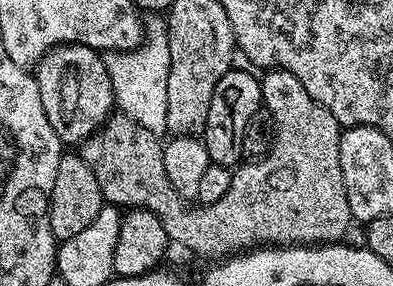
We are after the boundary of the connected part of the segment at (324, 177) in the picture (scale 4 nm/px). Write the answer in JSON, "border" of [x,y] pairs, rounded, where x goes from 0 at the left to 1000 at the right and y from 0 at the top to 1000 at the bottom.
{"border":[[[682,241],[664,259],[662,280],[667,287],[667,367],[687,385],[700,434],[697,497],[687,503],[687,521],[667,549],[628,559],[623,570],[608,573],[603,587],[593,594],[590,643],[580,650],[580,668],[565,692],[550,696],[550,710],[506,717],[501,710],[478,710],[476,692],[461,689],[448,668],[448,654],[438,654],[438,640],[427,640],[427,598],[417,598],[417,542],[412,538],[415,497],[407,490],[405,469],[366,458],[333,409],[318,402],[282,406],[280,420],[272,423],[247,465],[232,472],[224,490],[209,497],[204,510],[204,542],[214,556],[214,570],[224,570],[224,584],[234,584],[234,612],[244,612],[244,640],[254,640],[262,706],[298,717],[313,734],[374,731],[377,738],[387,738],[387,752],[397,752],[397,766],[407,766],[407,780],[417,780],[417,808],[422,811],[425,832],[430,832],[440,853],[445,843],[448,853],[466,857],[473,871],[486,871],[504,899],[573,906],[588,892],[603,892],[649,864],[817,857],[822,850],[868,846],[873,832],[878,832],[870,825],[888,808],[891,787],[896,790],[896,762],[891,755],[891,727],[885,724],[885,682],[875,668],[875,626],[865,598],[865,486],[870,483],[870,451],[863,441],[860,420],[855,420],[822,367],[804,360],[804,346],[794,346],[794,332],[784,332],[784,318],[774,318],[774,290],[763,290],[763,276],[753,276],[753,262],[743,262],[743,248]]]}

